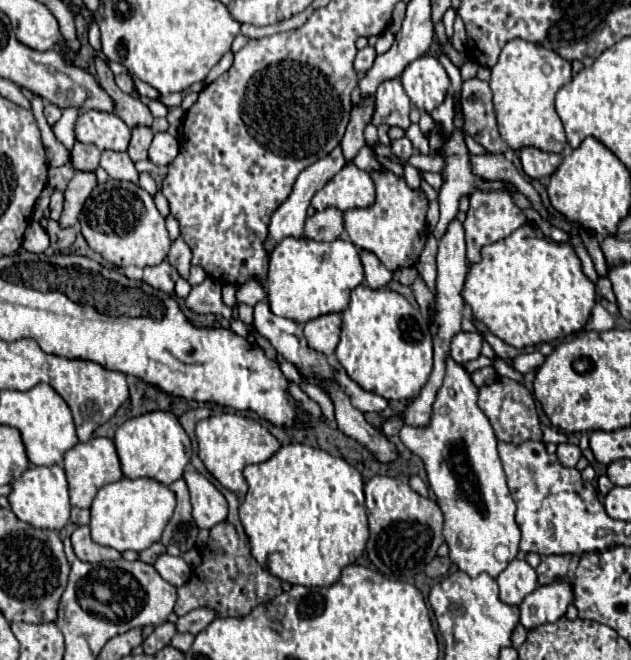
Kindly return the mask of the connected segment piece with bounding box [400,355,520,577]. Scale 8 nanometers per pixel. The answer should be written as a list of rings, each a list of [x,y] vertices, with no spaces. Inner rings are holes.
[[[450,355],[446,357],[446,375],[444,383],[436,393],[432,415],[426,425],[412,427],[404,425],[400,429],[400,441],[426,465],[428,481],[432,491],[436,493],[438,505],[444,513],[444,539],[450,547],[450,559],[460,567],[460,571],[468,573],[470,577],[478,577],[480,573],[488,573],[490,577],[498,577],[506,565],[516,559],[518,555],[518,543],[520,543],[520,527],[514,519],[516,505],[508,491],[504,469],[496,451],[496,435],[492,431],[492,425],[484,411],[478,407],[478,387],[472,383],[470,373],[456,363]]]

